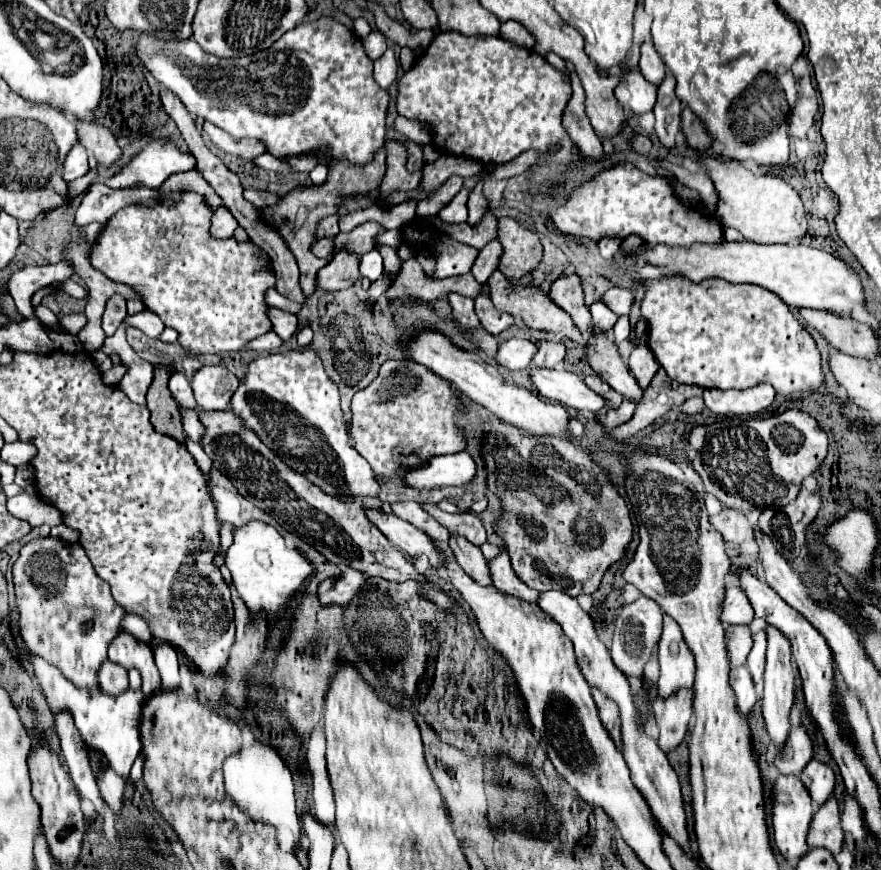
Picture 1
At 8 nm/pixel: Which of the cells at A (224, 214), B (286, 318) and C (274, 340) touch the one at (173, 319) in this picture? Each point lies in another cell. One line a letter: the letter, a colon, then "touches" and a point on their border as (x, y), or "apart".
A: touches (209, 232)
B: touches (268, 317)
C: touches (256, 337)

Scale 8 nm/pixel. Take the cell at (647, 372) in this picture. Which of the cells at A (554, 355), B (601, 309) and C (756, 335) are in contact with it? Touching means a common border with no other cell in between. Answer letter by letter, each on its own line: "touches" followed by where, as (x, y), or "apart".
A: apart
B: apart
C: touches (653, 355)

